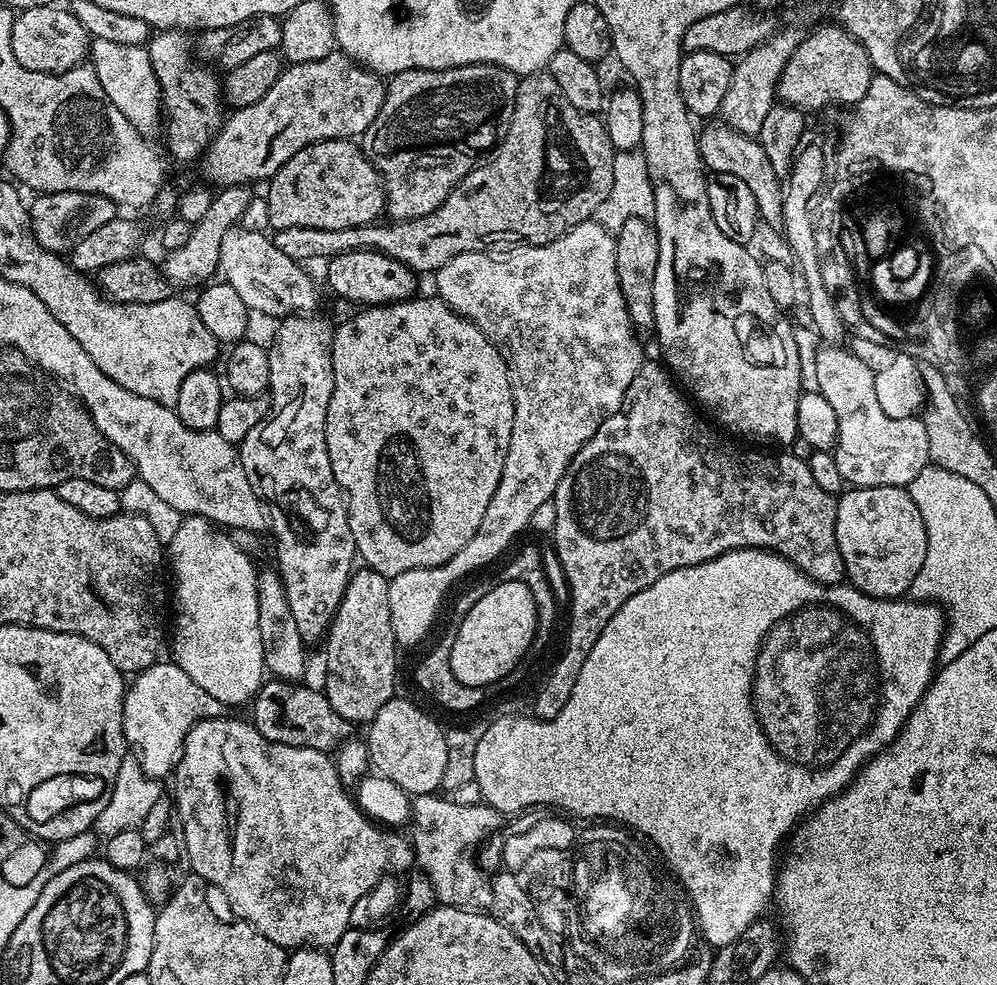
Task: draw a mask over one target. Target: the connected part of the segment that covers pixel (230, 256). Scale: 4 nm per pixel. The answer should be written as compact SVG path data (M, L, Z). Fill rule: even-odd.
M237 226L222 238L219 275L223 283L238 290L242 302L246 302L253 313L275 318L311 313L316 304L316 284L300 268L303 267L297 261L286 258L286 254L274 246L271 235Z

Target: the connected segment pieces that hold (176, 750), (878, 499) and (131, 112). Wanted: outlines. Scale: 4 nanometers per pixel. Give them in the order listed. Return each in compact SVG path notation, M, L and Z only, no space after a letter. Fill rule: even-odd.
M157 662L135 673L124 693L124 739L147 776L171 777L180 765L186 734L200 720L221 715L222 705L175 662ZM133 748L133 749L132 749Z
M849 487L836 502L836 537L847 583L874 598L903 597L926 562L926 526L907 487Z
M93 39L90 44L90 67L96 73L98 82L102 82L102 90L126 114L136 129L146 138L152 138L162 128L162 101L158 78L154 74L154 66L150 66L148 49L144 46L124 46L122 42L106 42Z

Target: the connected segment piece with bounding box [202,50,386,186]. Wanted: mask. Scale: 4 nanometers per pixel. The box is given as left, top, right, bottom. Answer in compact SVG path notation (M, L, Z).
M339 50L326 58L288 64L278 82L258 102L235 109L233 116L229 115L220 125L220 131L202 157L207 183L252 186L255 180L267 182L306 146L320 140L363 137L370 122L378 118L378 110L382 110L385 87L385 81L377 73Z

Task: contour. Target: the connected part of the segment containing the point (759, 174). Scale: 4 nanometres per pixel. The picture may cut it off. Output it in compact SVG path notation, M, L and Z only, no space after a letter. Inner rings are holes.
M708 122L705 128L701 127L698 132L700 141L700 157L704 159L705 169L709 173L729 172L734 174L742 182L746 182L747 188L754 194L754 202L760 211L761 220L777 226L783 225L783 202L785 185L778 174L774 174L774 166L770 166L766 159L766 150L762 150L759 139L747 136L731 128L723 122Z

